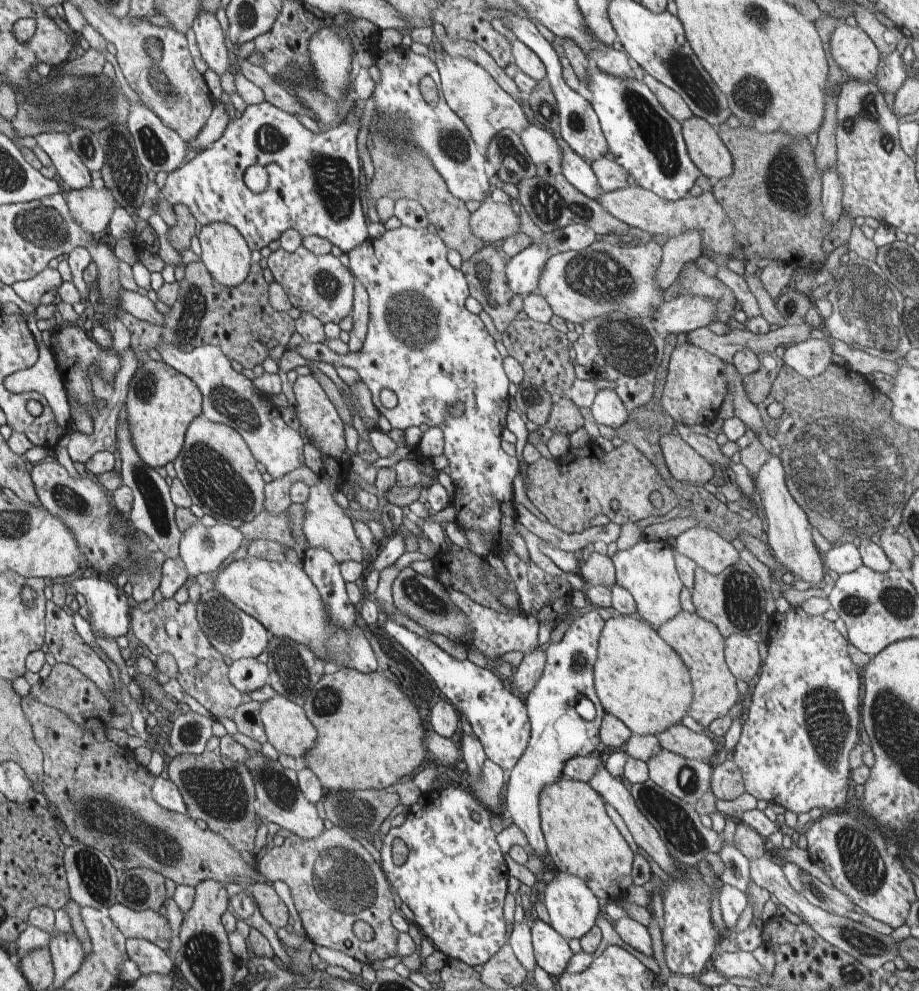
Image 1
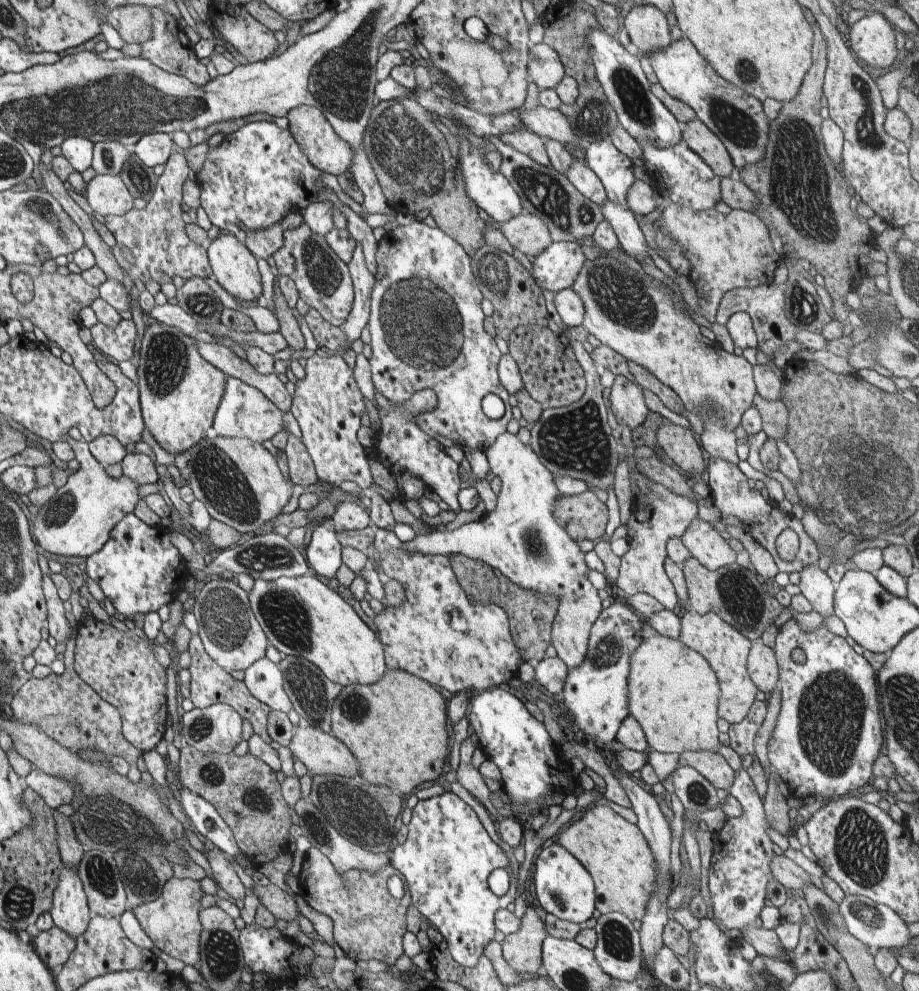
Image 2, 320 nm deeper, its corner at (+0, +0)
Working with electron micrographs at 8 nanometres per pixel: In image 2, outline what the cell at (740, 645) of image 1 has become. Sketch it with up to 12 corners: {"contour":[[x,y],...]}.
{"contour":[[752,645],[747,667],[758,690],[769,696],[779,681],[775,652]]}

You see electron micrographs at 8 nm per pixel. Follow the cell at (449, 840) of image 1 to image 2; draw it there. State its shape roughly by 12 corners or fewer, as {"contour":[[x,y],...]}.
{"contour":[[452,791],[419,800],[389,852],[411,904],[472,968],[508,854]]}

